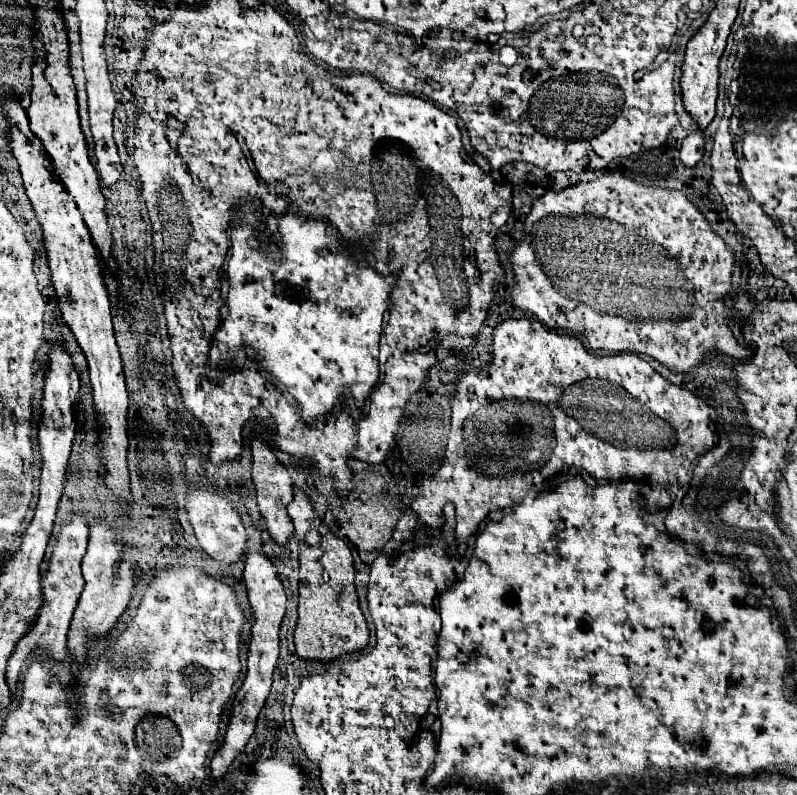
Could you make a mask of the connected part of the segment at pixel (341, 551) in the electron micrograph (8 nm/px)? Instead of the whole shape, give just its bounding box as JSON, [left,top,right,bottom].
[288,488,368,660]

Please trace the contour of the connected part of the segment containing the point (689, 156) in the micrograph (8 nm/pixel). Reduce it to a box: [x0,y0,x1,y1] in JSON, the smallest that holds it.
[680,130,704,168]

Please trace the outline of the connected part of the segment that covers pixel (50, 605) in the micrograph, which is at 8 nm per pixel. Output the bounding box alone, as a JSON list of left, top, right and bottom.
[14,514,88,662]

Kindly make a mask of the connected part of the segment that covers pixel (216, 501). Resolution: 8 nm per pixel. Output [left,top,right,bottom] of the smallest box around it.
[186,488,246,566]

